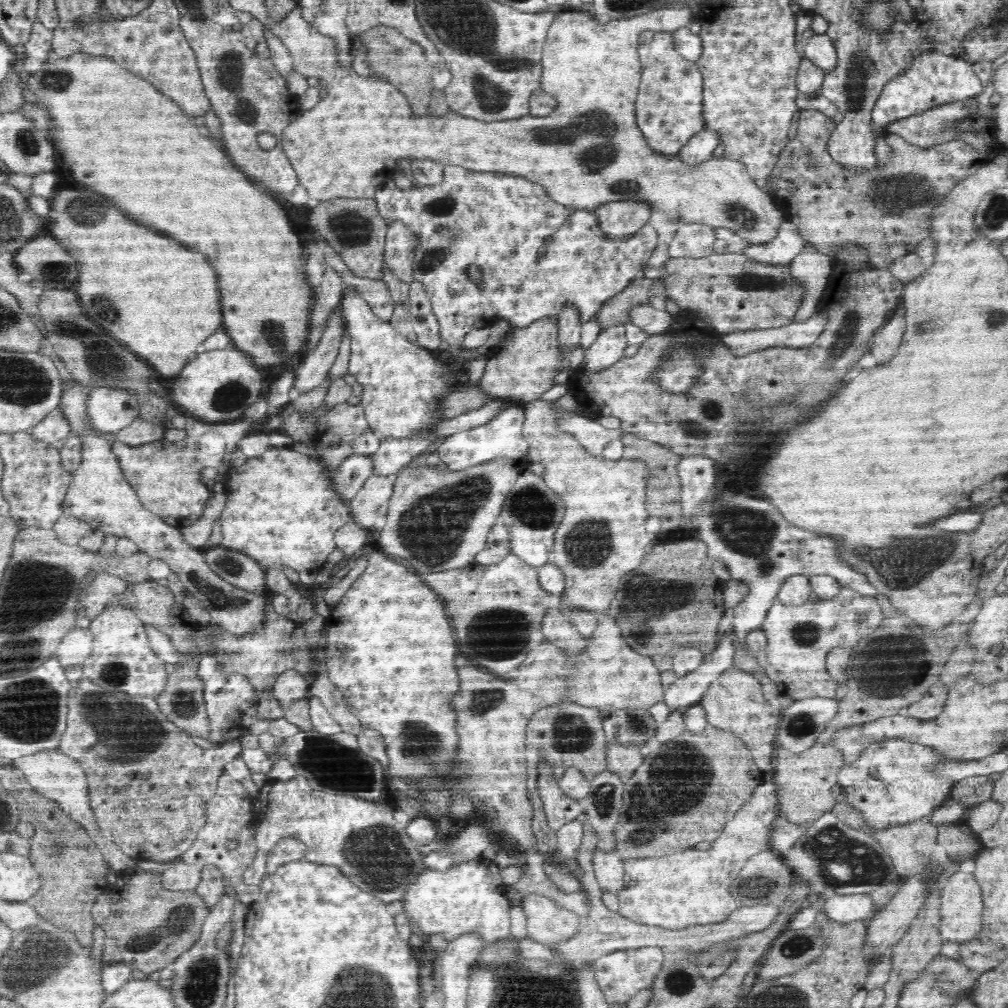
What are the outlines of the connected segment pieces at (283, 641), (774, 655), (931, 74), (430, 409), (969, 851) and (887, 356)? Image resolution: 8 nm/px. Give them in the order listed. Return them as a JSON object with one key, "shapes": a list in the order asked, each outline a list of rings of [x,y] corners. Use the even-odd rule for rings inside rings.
{"shapes":[[[[272,605],[266,608],[264,616],[264,626],[248,636],[236,638],[222,628],[218,630],[218,640],[216,640],[216,654],[224,654],[224,670],[222,672],[238,672],[244,674],[246,679],[254,686],[256,694],[262,694],[264,688],[276,682],[277,676],[286,670],[294,669],[304,675],[304,679],[312,680],[311,660],[308,650],[308,643],[305,639],[304,631],[298,622],[288,619],[284,615],[277,614]]],[[[842,587],[840,594],[834,596],[832,600],[818,599],[816,603],[806,602],[806,604],[800,606],[784,605],[775,600],[767,614],[768,618],[764,620],[761,629],[766,632],[768,646],[766,646],[766,650],[758,652],[756,658],[758,658],[758,662],[764,668],[768,678],[778,684],[778,691],[782,694],[787,693],[788,696],[792,696],[796,700],[802,700],[802,698],[808,698],[808,696],[835,698],[840,685],[834,682],[832,676],[828,676],[828,672],[826,672],[826,654],[836,647],[853,647],[866,634],[874,632],[882,624],[882,620],[885,619],[876,598],[866,598],[866,596],[862,596],[850,587]]],[[[935,51],[920,53],[910,64],[908,70],[886,82],[886,86],[884,86],[884,90],[872,110],[870,122],[870,125],[874,127],[874,135],[876,135],[875,166],[881,167],[886,164],[893,155],[892,149],[886,144],[884,137],[888,123],[924,112],[941,104],[976,97],[983,91],[980,79],[974,73],[972,65],[972,63],[956,56],[945,56]]],[[[345,286],[339,307],[351,336],[351,355],[347,372],[353,374],[357,382],[363,386],[360,405],[364,408],[367,424],[374,432],[376,441],[384,438],[406,438],[410,434],[420,434],[436,428],[442,422],[438,414],[440,398],[450,394],[450,391],[457,390],[456,386],[461,385],[462,381],[454,377],[455,372],[447,365],[438,362],[429,349],[413,343],[416,342],[417,336],[413,334],[410,312],[400,321],[397,321],[394,315],[389,321],[383,321],[372,312],[370,305],[360,297],[360,293],[354,287],[348,286]]],[[[956,823],[938,826],[937,844],[946,848],[946,854],[956,860],[974,860],[978,853],[984,849],[979,840],[979,833],[964,832]]],[[[902,306],[896,307],[894,314],[890,316],[890,320],[886,322],[886,326],[873,334],[874,338],[871,338],[872,354],[880,364],[888,362],[888,360],[892,360],[896,356],[898,346],[902,342],[904,328],[906,328],[904,318],[904,308]]]]}

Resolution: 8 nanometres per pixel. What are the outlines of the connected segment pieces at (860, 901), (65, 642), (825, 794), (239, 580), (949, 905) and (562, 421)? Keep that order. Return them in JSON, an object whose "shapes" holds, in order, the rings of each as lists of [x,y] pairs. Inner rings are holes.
{"shapes":[[[[868,894],[834,895],[826,900],[824,912],[840,924],[869,920],[876,909]]],[[[74,628],[66,638],[62,638],[56,654],[62,660],[62,666],[76,666],[92,654],[93,634],[87,628]]],[[[780,748],[780,750],[776,750],[776,760],[774,760],[774,770],[776,770],[774,782],[776,782],[778,794],[780,794],[778,806],[780,806],[782,816],[788,818],[788,820],[794,824],[804,824],[804,822],[816,820],[816,818],[820,818],[824,812],[832,810],[832,806],[836,804],[836,795],[832,792],[832,788],[834,788],[837,782],[837,774],[804,774],[804,772],[800,772],[800,758],[804,758],[804,754],[806,754],[806,752],[803,752],[802,756],[800,756],[800,754],[792,754],[792,752]]],[[[222,545],[206,547],[203,555],[210,569],[231,585],[252,593],[268,592],[265,570],[252,557]]],[[[964,872],[952,874],[941,894],[940,938],[958,944],[978,938],[982,926],[982,894],[974,876]]],[[[559,413],[557,416],[558,429],[572,434],[590,455],[600,454],[600,450],[611,440],[620,439],[626,434],[620,427],[614,430],[603,428],[595,416],[584,417],[572,413]]]]}

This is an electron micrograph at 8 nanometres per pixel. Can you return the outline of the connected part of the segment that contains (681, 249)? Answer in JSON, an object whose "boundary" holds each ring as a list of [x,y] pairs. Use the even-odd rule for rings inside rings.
{"boundary":[[[680,223],[673,227],[669,258],[702,258],[714,253],[715,227],[700,223]]]}

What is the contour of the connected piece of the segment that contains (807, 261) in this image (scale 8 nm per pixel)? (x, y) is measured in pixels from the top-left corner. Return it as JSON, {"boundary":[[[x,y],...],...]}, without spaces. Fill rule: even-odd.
{"boundary":[[[806,241],[804,250],[788,264],[792,277],[804,287],[804,298],[794,314],[794,321],[808,320],[818,311],[823,299],[822,292],[828,286],[836,263],[833,257],[820,254],[812,243]]]}

